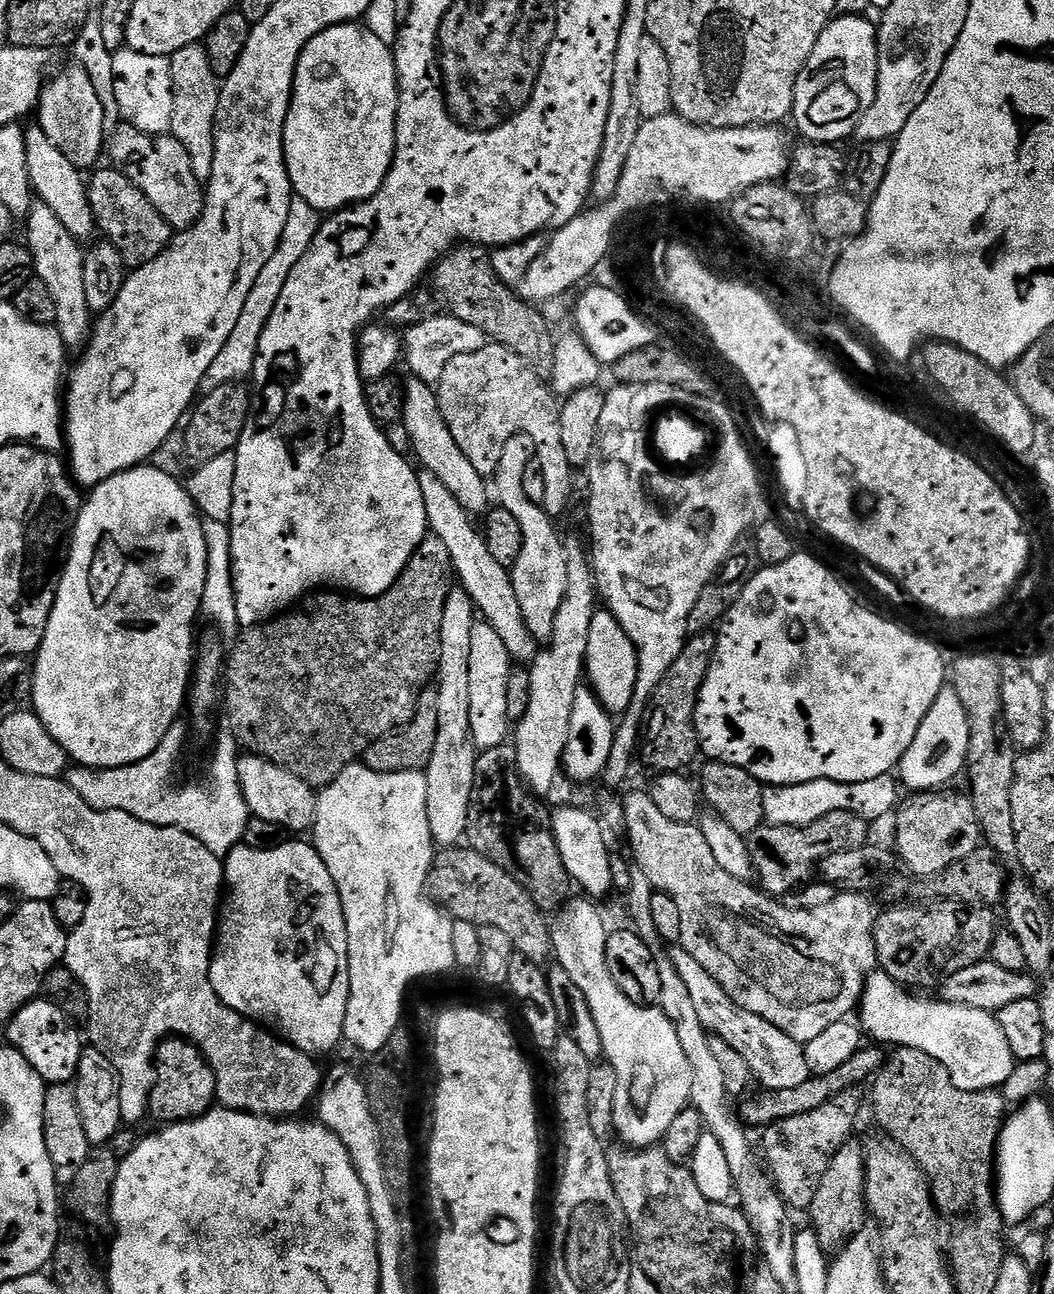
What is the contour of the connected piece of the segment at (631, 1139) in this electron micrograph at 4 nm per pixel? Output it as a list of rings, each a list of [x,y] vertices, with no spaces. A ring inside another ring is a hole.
[[[569,899],[563,908],[555,913],[551,921],[552,950],[554,960],[559,967],[570,974],[572,984],[586,994],[586,1002],[590,1002],[590,1014],[594,1014],[594,1022],[598,1022],[598,1034],[602,1034],[602,1046],[607,1063],[614,1066],[620,1076],[623,1091],[628,1091],[628,1100],[618,1098],[614,1104],[614,1132],[621,1136],[623,1143],[637,1150],[659,1145],[663,1141],[670,1124],[678,1114],[689,1107],[692,1099],[692,1071],[690,1062],[686,1062],[686,1053],[682,1050],[682,1042],[678,1042],[678,1034],[666,1018],[666,1014],[656,1006],[645,1006],[630,1002],[622,990],[614,982],[606,962],[606,942],[610,928],[604,925],[597,906],[591,899]]]

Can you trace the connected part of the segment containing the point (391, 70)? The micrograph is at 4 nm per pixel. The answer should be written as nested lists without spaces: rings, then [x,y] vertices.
[[[349,22],[330,26],[322,30],[302,50],[302,54],[296,63],[296,77],[292,83],[292,101],[288,107],[288,117],[284,123],[284,161],[288,167],[288,177],[292,183],[292,191],[299,199],[314,206],[321,214],[335,214],[342,208],[353,204],[361,204],[369,200],[382,186],[382,182],[388,177],[390,166],[394,162],[396,153],[396,115],[398,114],[398,102],[400,101],[400,87],[396,77],[396,58],[393,49],[382,38],[376,37],[363,23]]]

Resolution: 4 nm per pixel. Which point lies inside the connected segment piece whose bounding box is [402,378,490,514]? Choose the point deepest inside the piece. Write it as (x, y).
(432, 443)

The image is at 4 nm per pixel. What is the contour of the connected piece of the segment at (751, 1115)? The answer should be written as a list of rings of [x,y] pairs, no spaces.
[[[880,1046],[861,1047],[860,1051],[854,1053],[850,1062],[842,1062],[838,1070],[830,1070],[830,1074],[821,1076],[809,1075],[802,1086],[794,1086],[791,1090],[760,1090],[757,1096],[749,1095],[744,1105],[739,1105],[738,1115],[745,1125],[757,1130],[763,1129],[770,1124],[777,1124],[779,1120],[795,1118],[798,1114],[810,1114],[810,1110],[818,1110],[818,1106],[826,1106],[830,1098],[838,1098],[838,1094],[857,1089],[860,1083],[871,1081],[876,1073],[884,1067],[886,1052]]]

